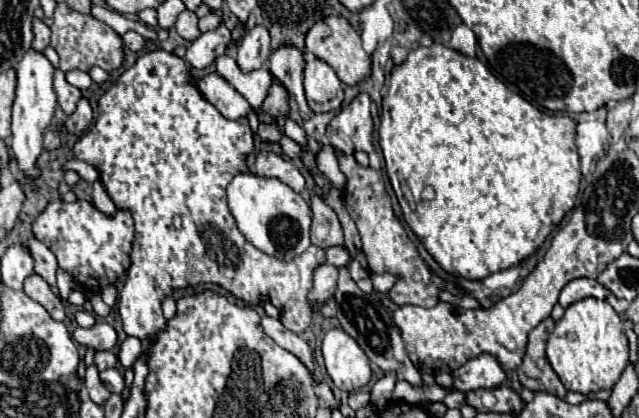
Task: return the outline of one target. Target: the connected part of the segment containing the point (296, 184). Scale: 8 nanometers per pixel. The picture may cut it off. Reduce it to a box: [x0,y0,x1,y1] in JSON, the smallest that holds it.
[255,151,305,191]

